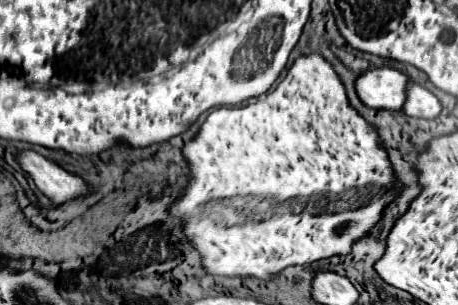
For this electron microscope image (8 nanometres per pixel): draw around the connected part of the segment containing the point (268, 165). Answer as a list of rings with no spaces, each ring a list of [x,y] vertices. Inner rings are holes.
[[[318,52],[297,58],[275,92],[253,100],[253,104],[245,108],[213,110],[195,140],[185,142],[183,154],[193,178],[185,194],[171,206],[171,214],[185,220],[187,240],[191,240],[203,256],[203,266],[209,274],[269,280],[287,266],[349,254],[353,242],[367,234],[381,218],[383,208],[403,192],[385,148],[377,142],[375,128],[349,106],[341,80]],[[245,196],[255,202],[251,202],[251,206],[227,206],[229,200]],[[229,250],[241,254],[227,256],[225,252]]]

